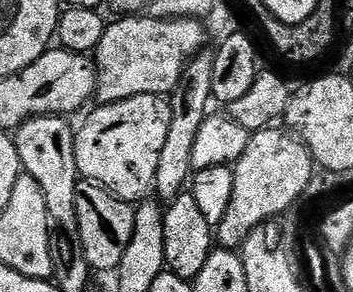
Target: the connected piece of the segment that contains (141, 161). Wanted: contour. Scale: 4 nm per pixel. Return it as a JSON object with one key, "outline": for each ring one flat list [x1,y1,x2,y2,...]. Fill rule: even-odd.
{"outline":[[139,94,135,98,123,98,119,102,94,107,94,112,82,122,75,132,75,162,77,171,86,181,102,184,121,200,140,202,154,191,159,170,159,157,171,130,173,105,166,97,155,94]]}

